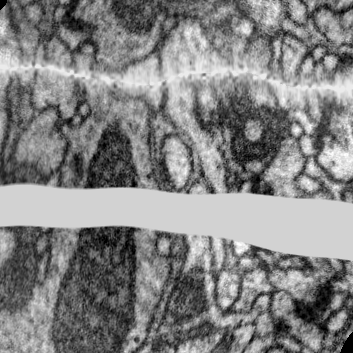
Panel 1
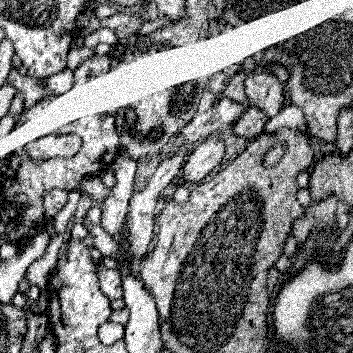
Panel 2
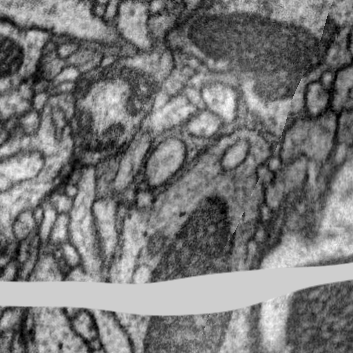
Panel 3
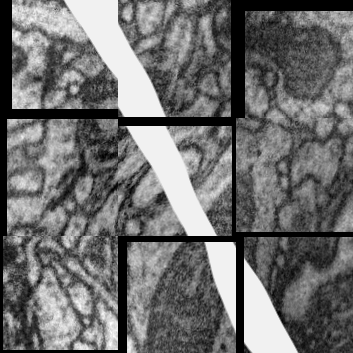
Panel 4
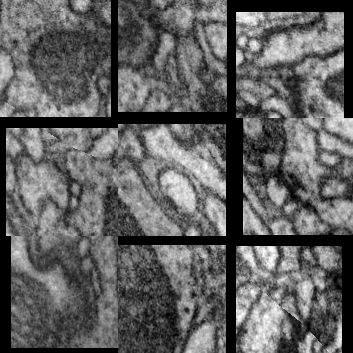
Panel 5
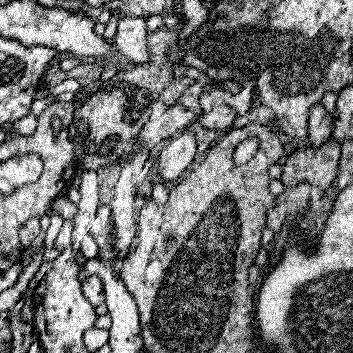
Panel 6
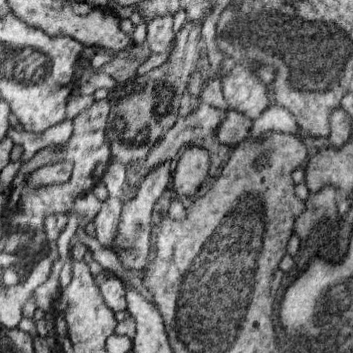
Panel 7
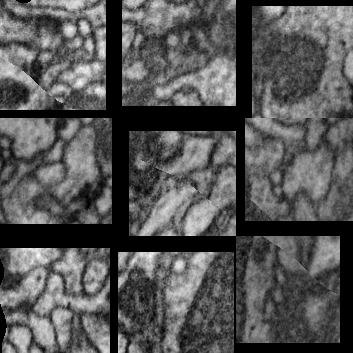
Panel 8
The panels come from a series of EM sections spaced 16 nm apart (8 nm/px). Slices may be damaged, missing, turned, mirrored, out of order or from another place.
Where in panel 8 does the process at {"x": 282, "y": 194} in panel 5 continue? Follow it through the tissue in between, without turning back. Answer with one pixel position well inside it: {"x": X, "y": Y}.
{"x": 104, "y": 200}

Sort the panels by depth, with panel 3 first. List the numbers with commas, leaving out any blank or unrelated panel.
3, 6, 2, 7, 4, 5, 1, 8

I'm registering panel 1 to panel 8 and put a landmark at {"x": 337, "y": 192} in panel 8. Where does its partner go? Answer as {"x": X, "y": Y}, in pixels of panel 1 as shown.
{"x": 21, "y": 96}

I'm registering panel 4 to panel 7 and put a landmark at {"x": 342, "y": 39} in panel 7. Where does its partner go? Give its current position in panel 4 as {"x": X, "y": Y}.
{"x": 332, "y": 45}

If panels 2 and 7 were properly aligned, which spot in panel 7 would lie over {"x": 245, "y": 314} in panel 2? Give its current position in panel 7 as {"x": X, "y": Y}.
{"x": 248, "y": 316}

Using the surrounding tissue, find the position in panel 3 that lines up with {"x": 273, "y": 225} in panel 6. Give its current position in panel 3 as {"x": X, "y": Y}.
{"x": 272, "y": 205}

